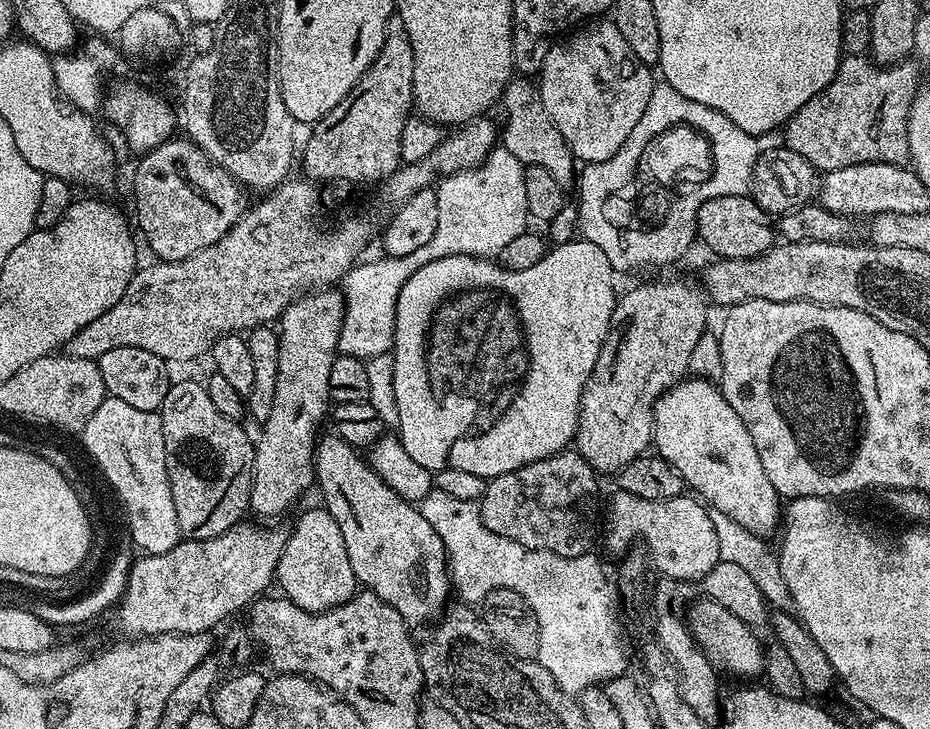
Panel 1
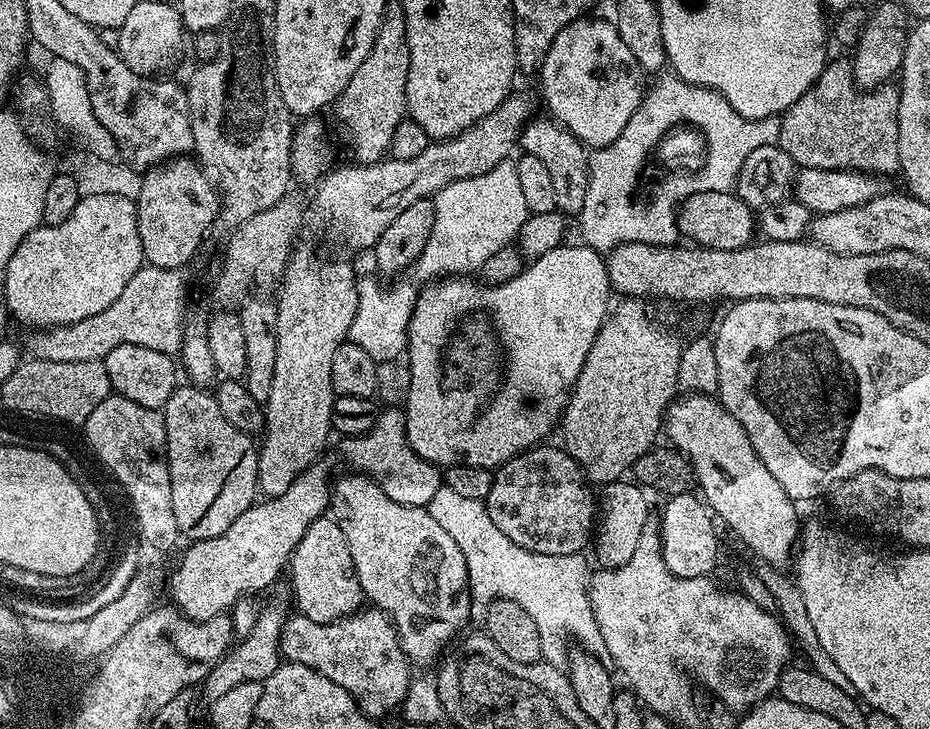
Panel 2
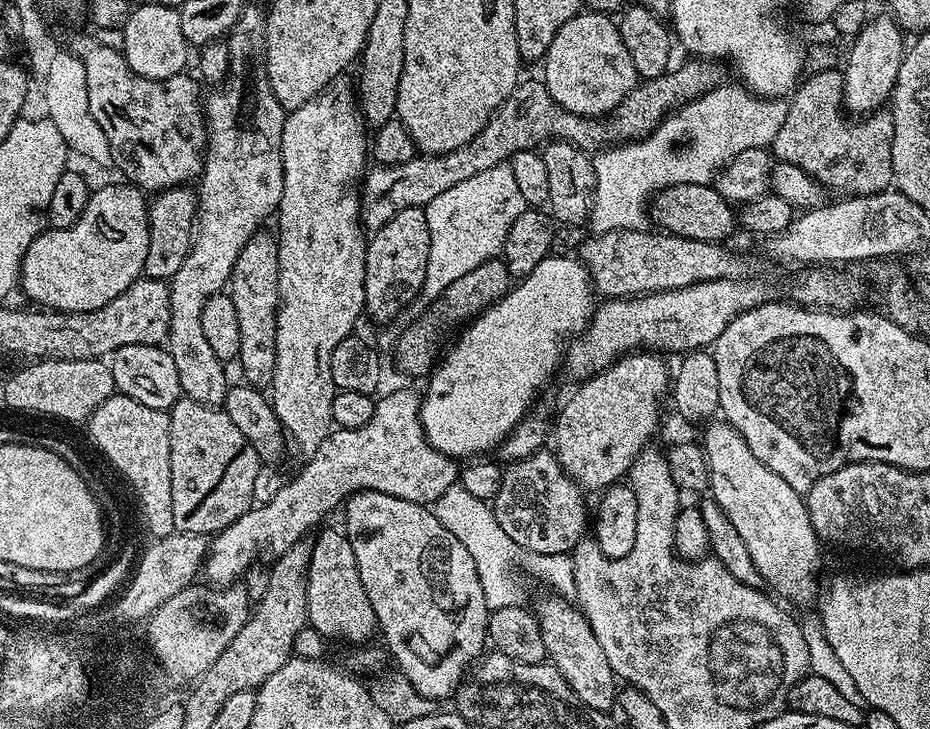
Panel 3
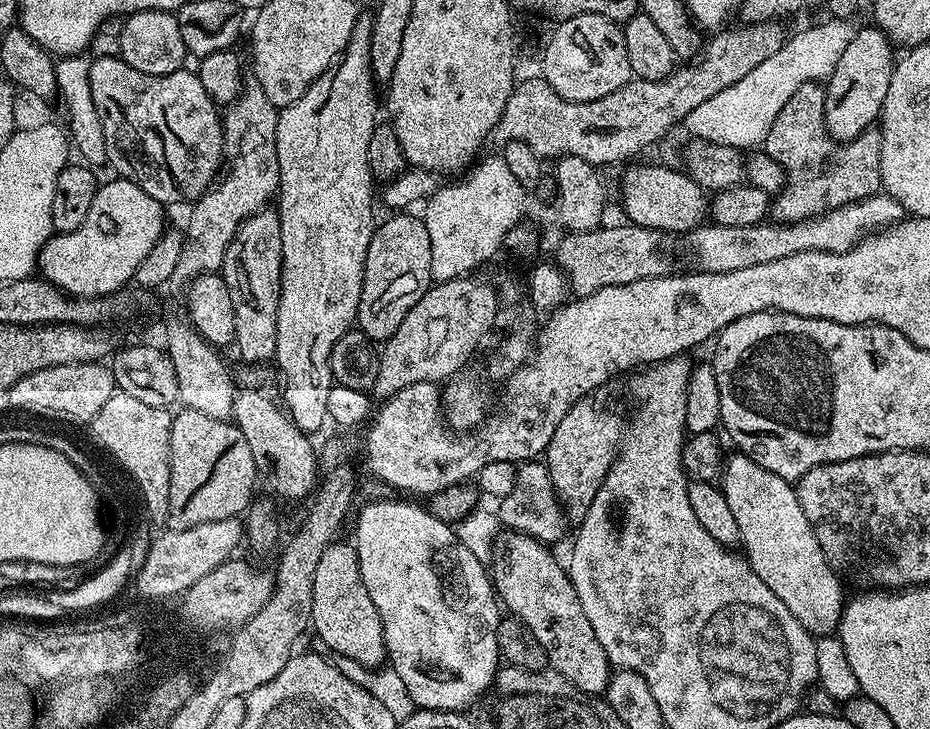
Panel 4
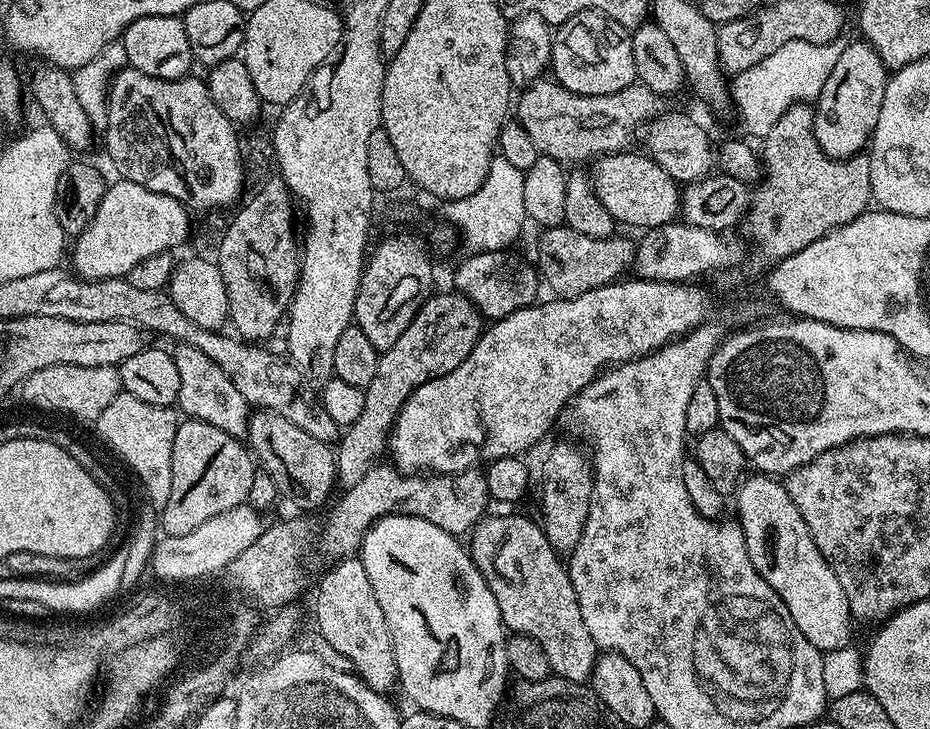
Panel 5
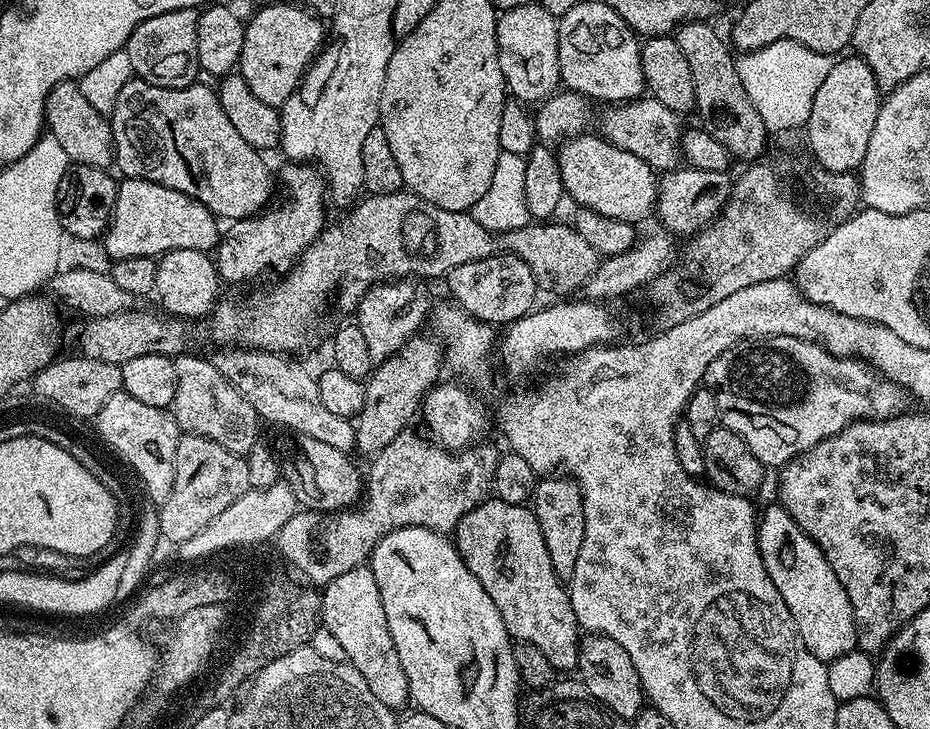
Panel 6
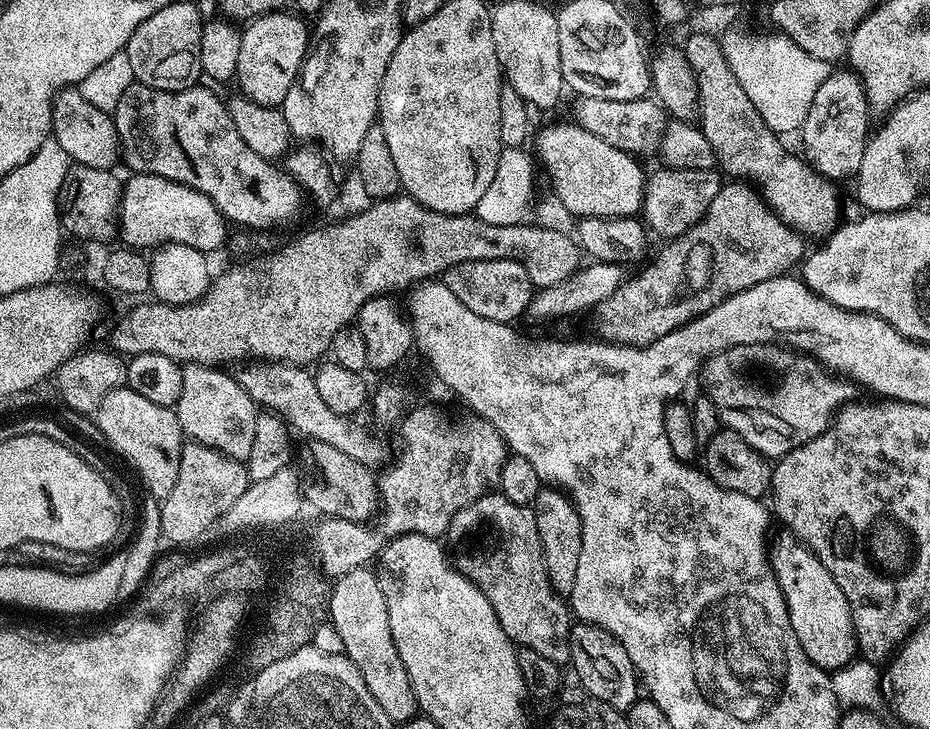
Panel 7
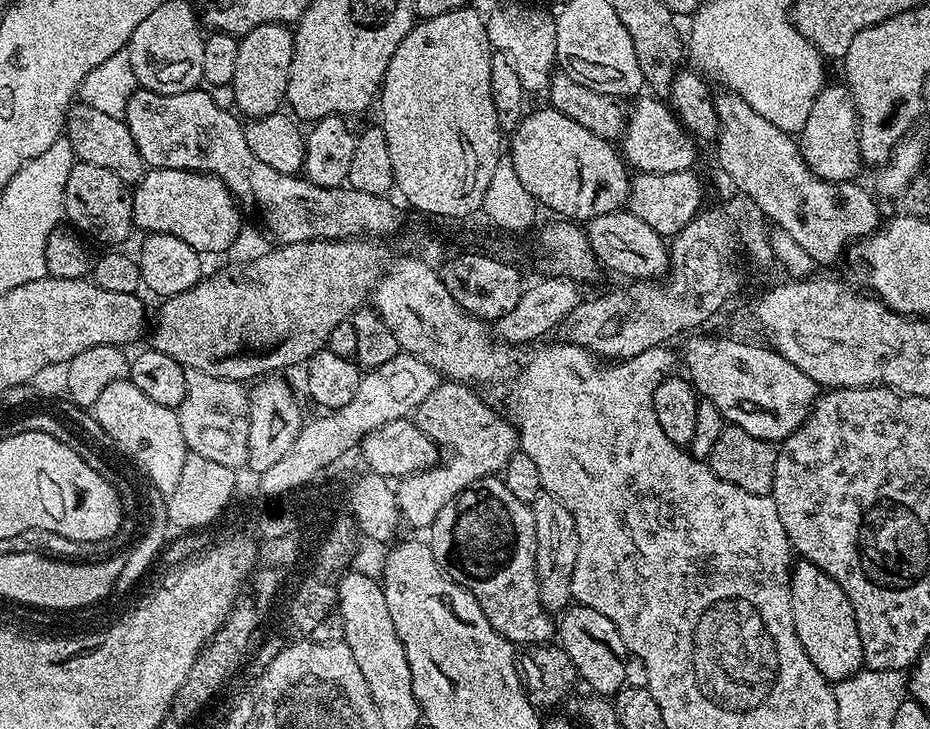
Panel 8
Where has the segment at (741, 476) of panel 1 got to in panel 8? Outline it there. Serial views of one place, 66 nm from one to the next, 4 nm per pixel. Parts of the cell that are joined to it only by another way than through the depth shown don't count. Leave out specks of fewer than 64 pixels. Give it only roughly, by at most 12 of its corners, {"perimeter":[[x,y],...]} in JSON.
{"perimeter":[[818,566],[792,567],[794,630],[830,682],[864,668],[850,598]]}

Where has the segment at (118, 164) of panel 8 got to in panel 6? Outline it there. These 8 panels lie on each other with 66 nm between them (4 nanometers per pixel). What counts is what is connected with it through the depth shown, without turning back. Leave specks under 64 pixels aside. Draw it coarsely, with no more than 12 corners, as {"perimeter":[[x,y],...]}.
{"perimeter":[[77,81],[44,100],[49,135],[71,163],[113,163],[111,123]]}

